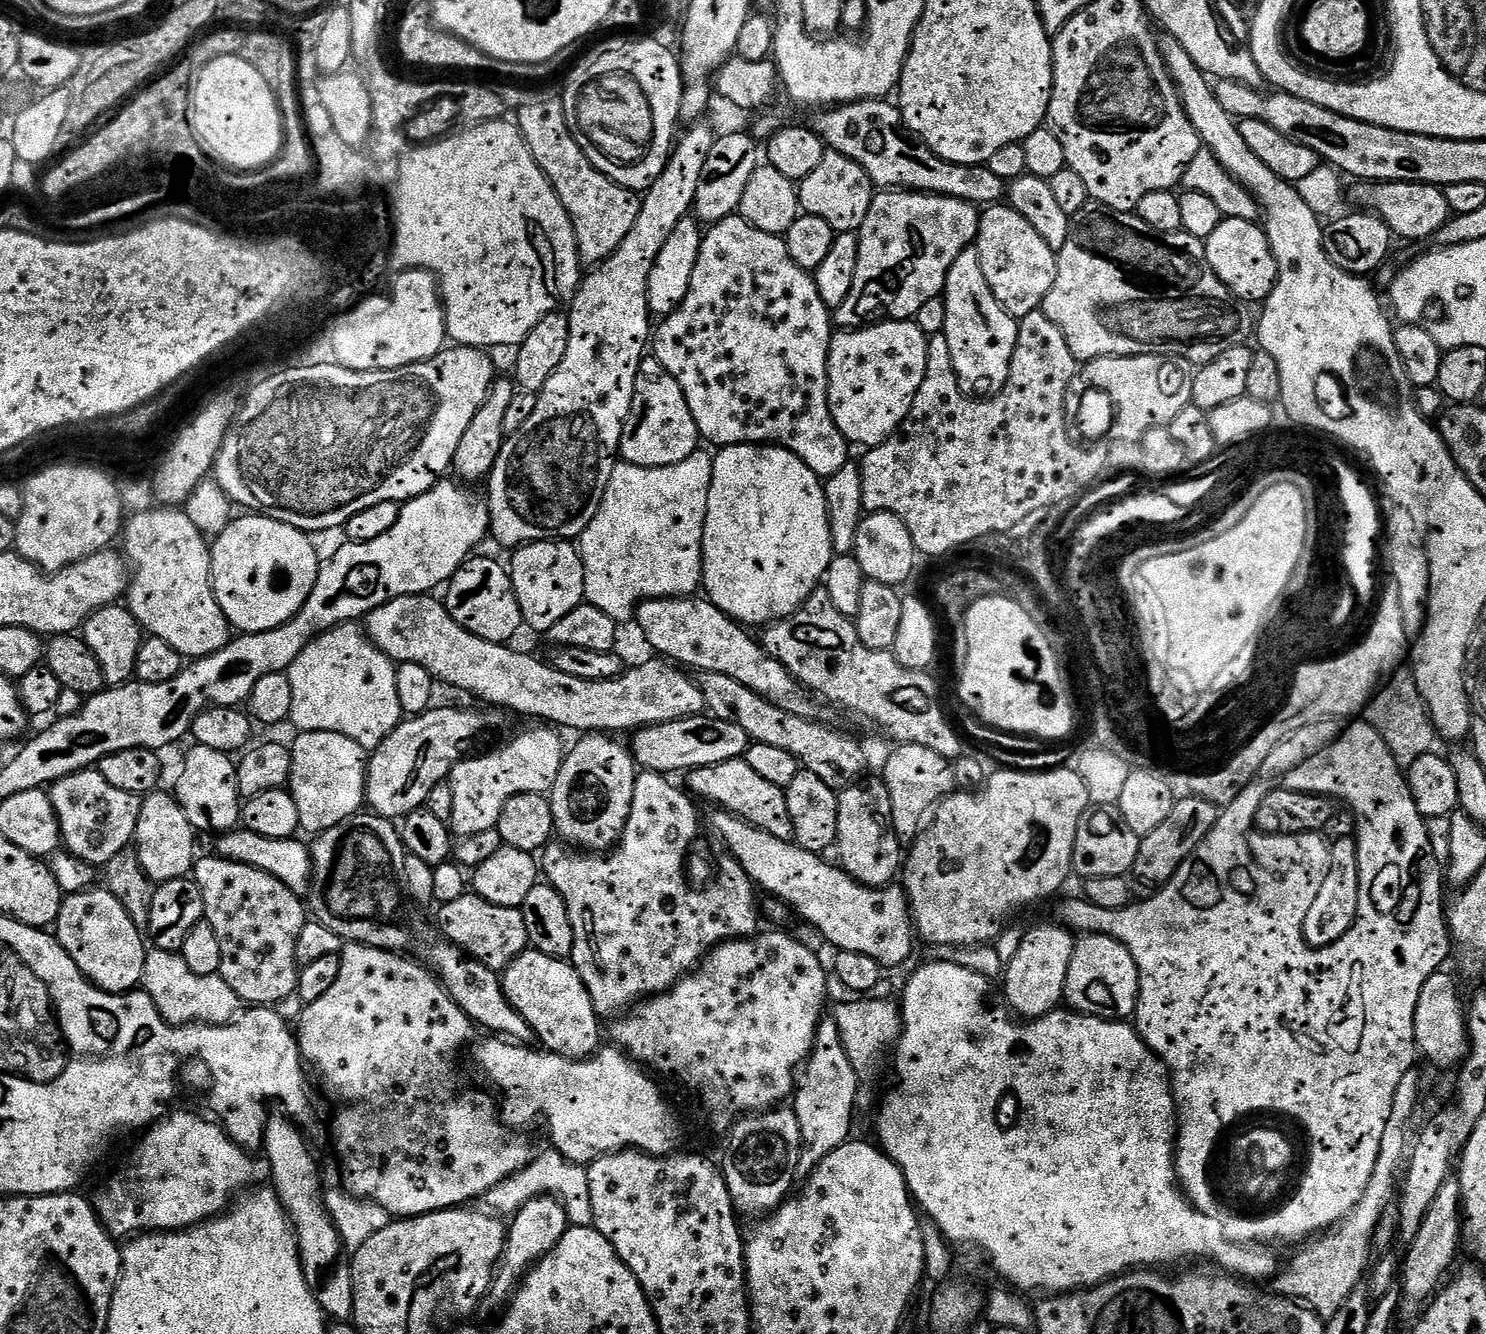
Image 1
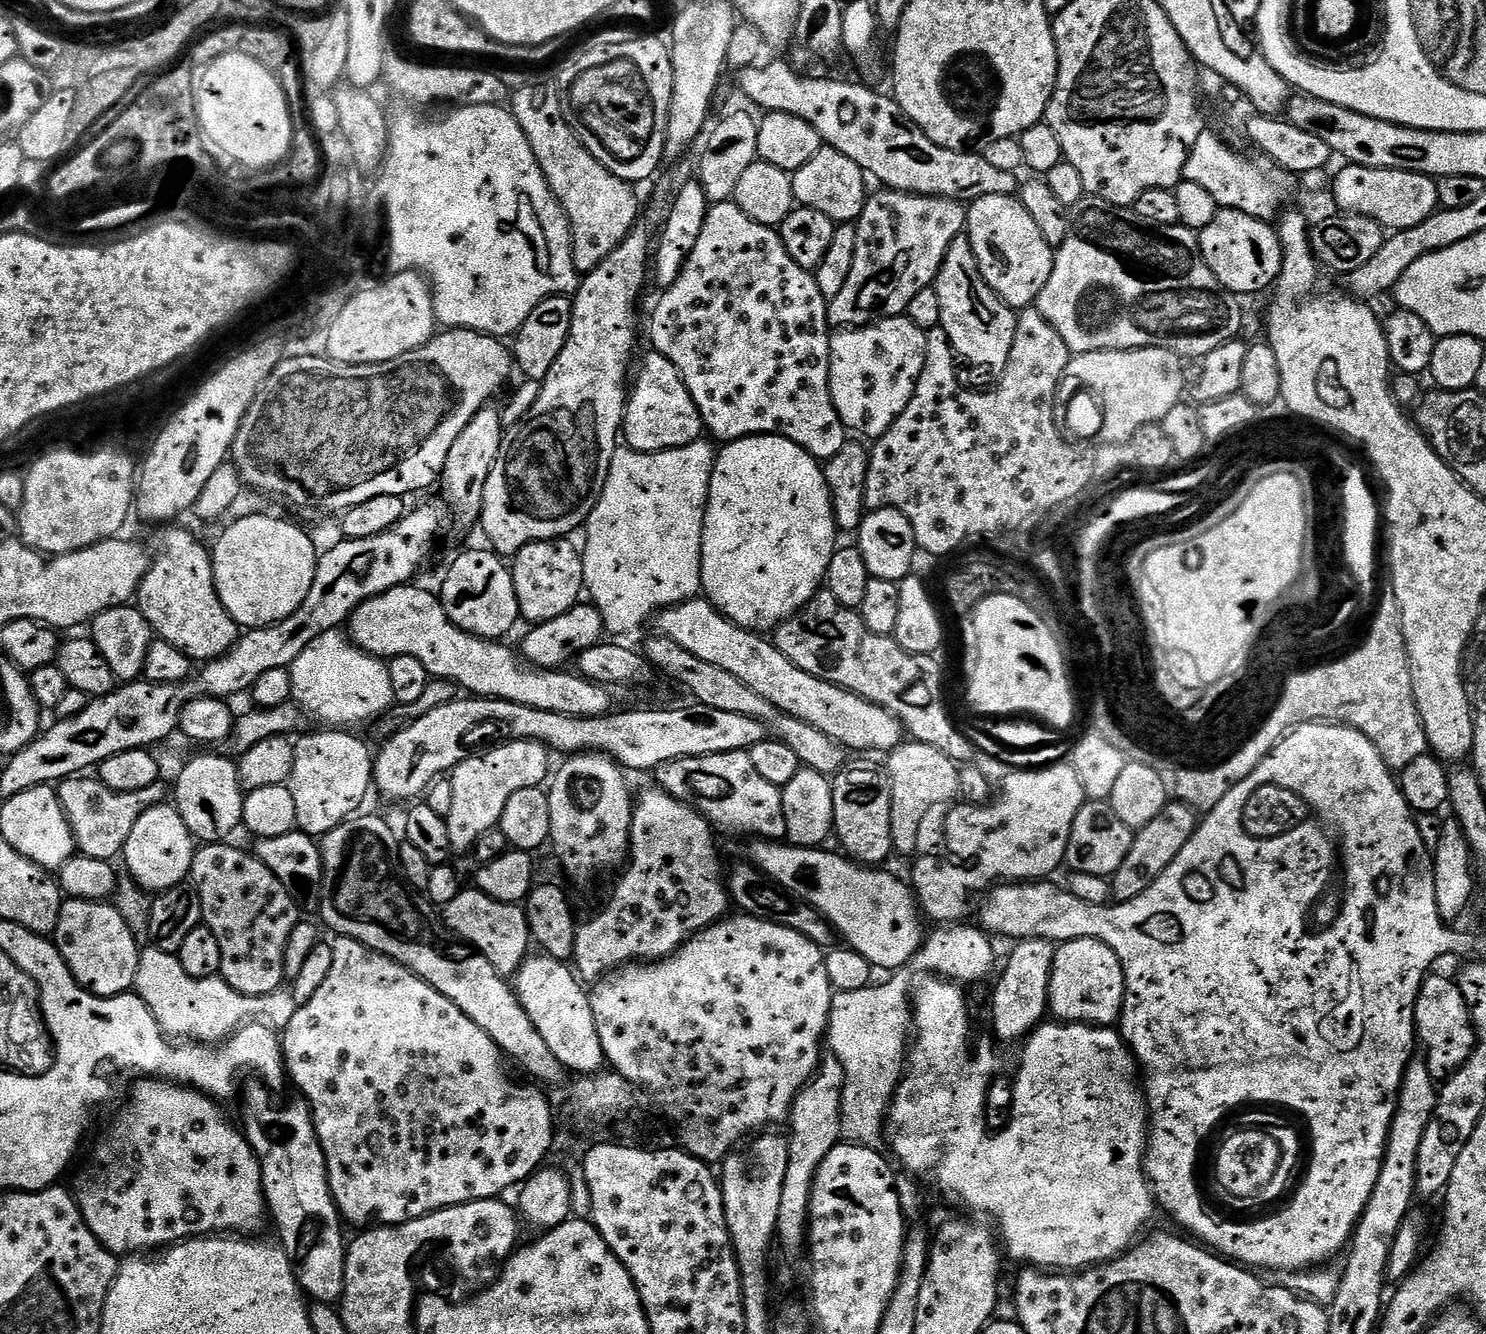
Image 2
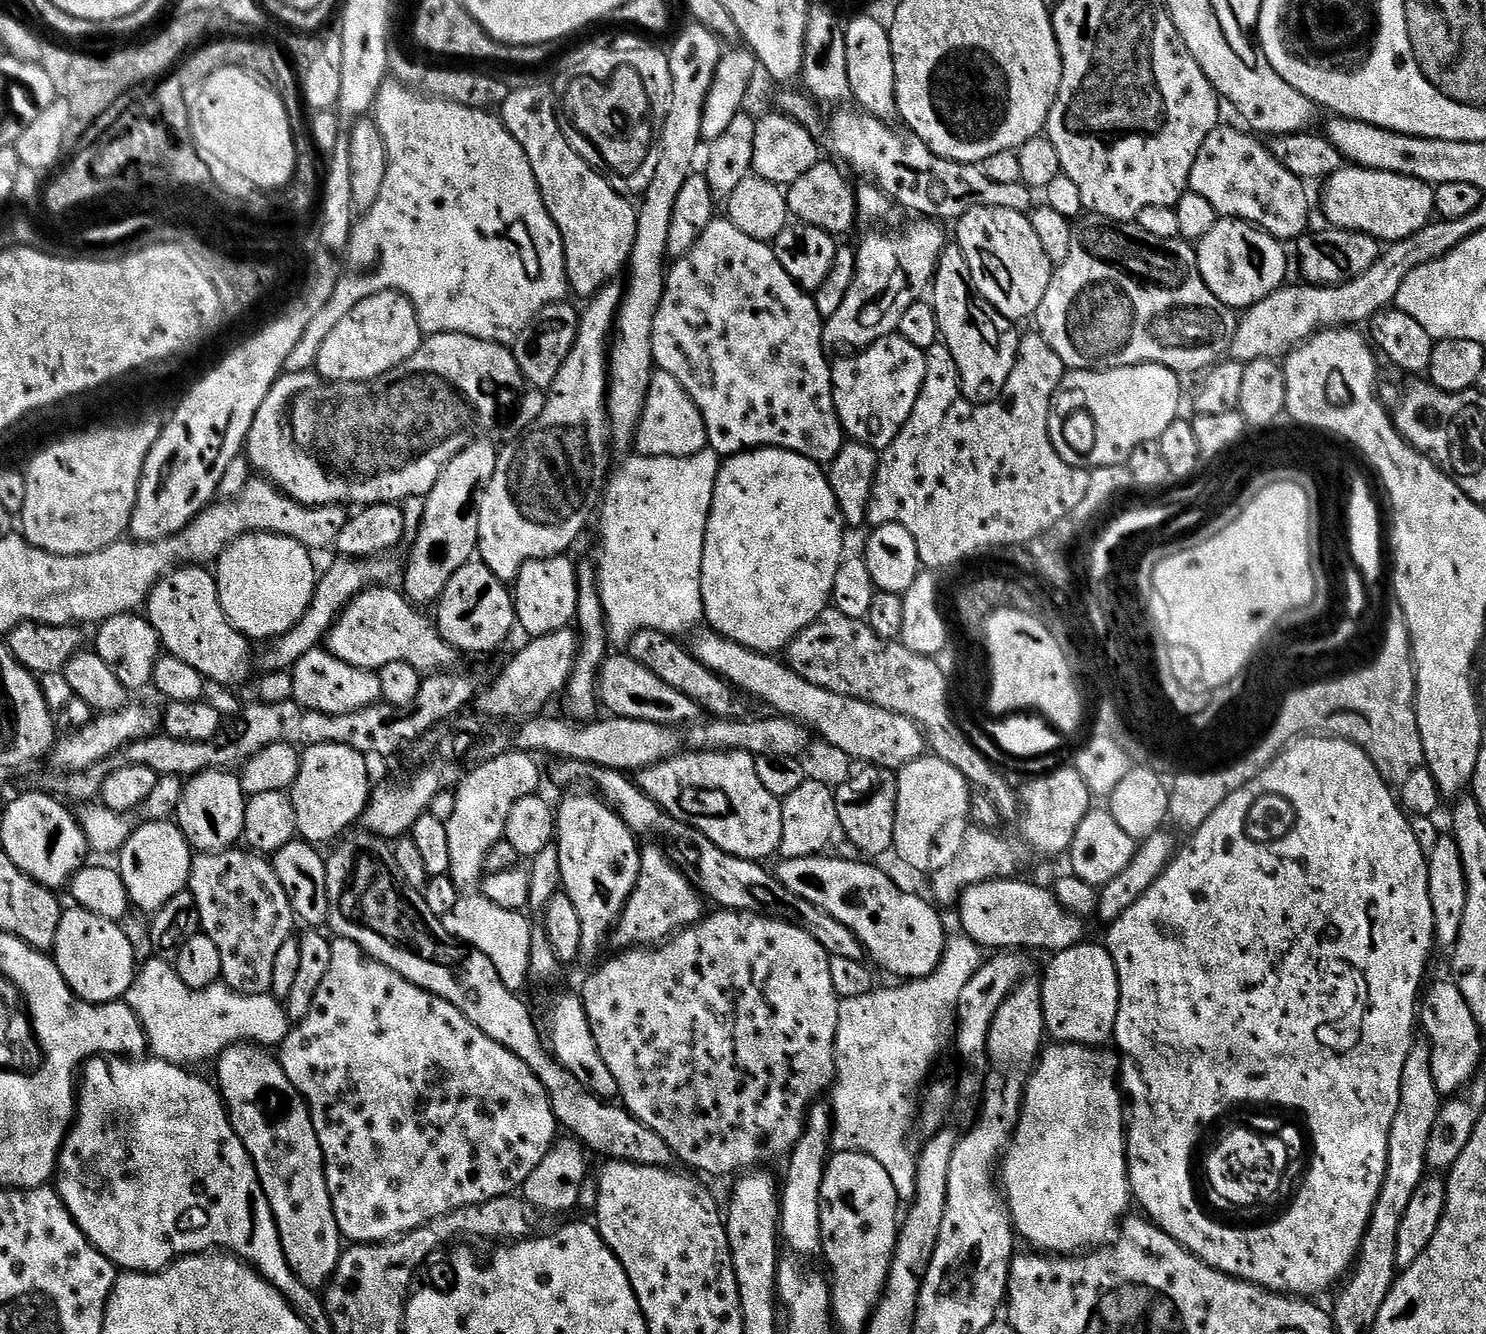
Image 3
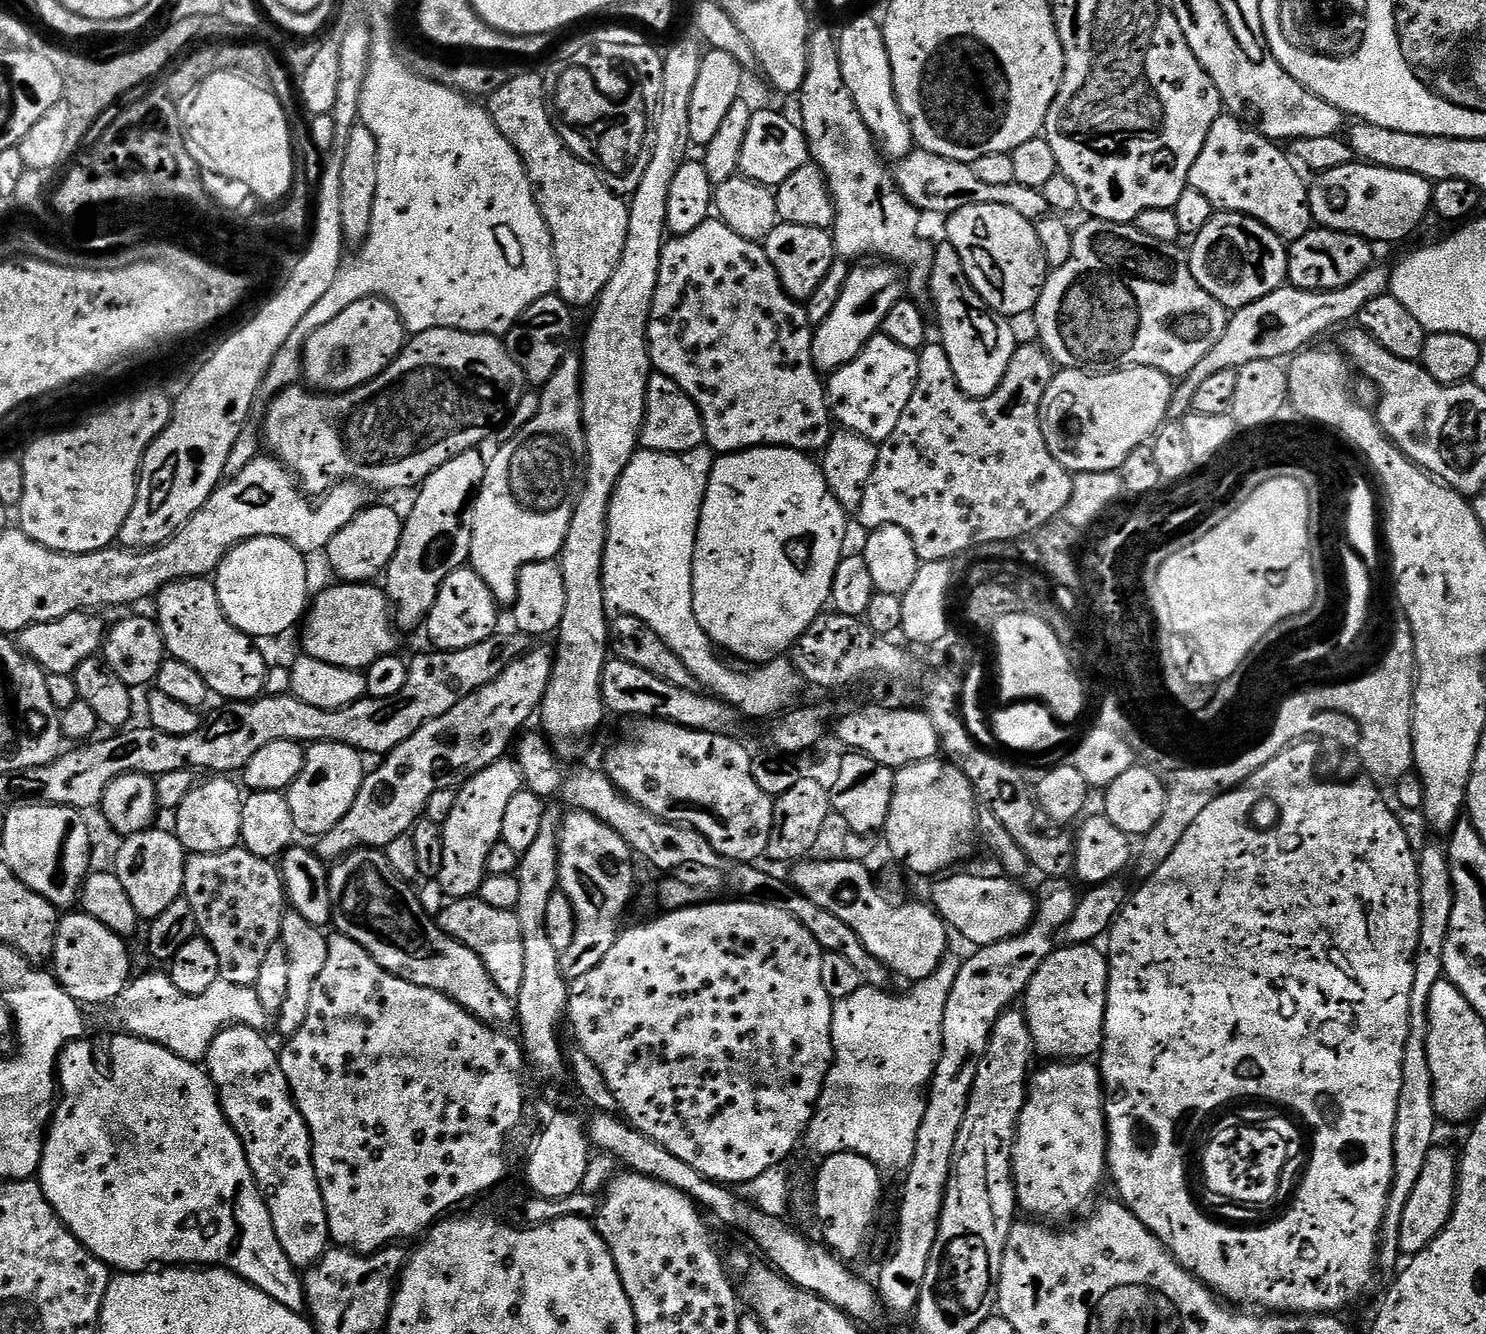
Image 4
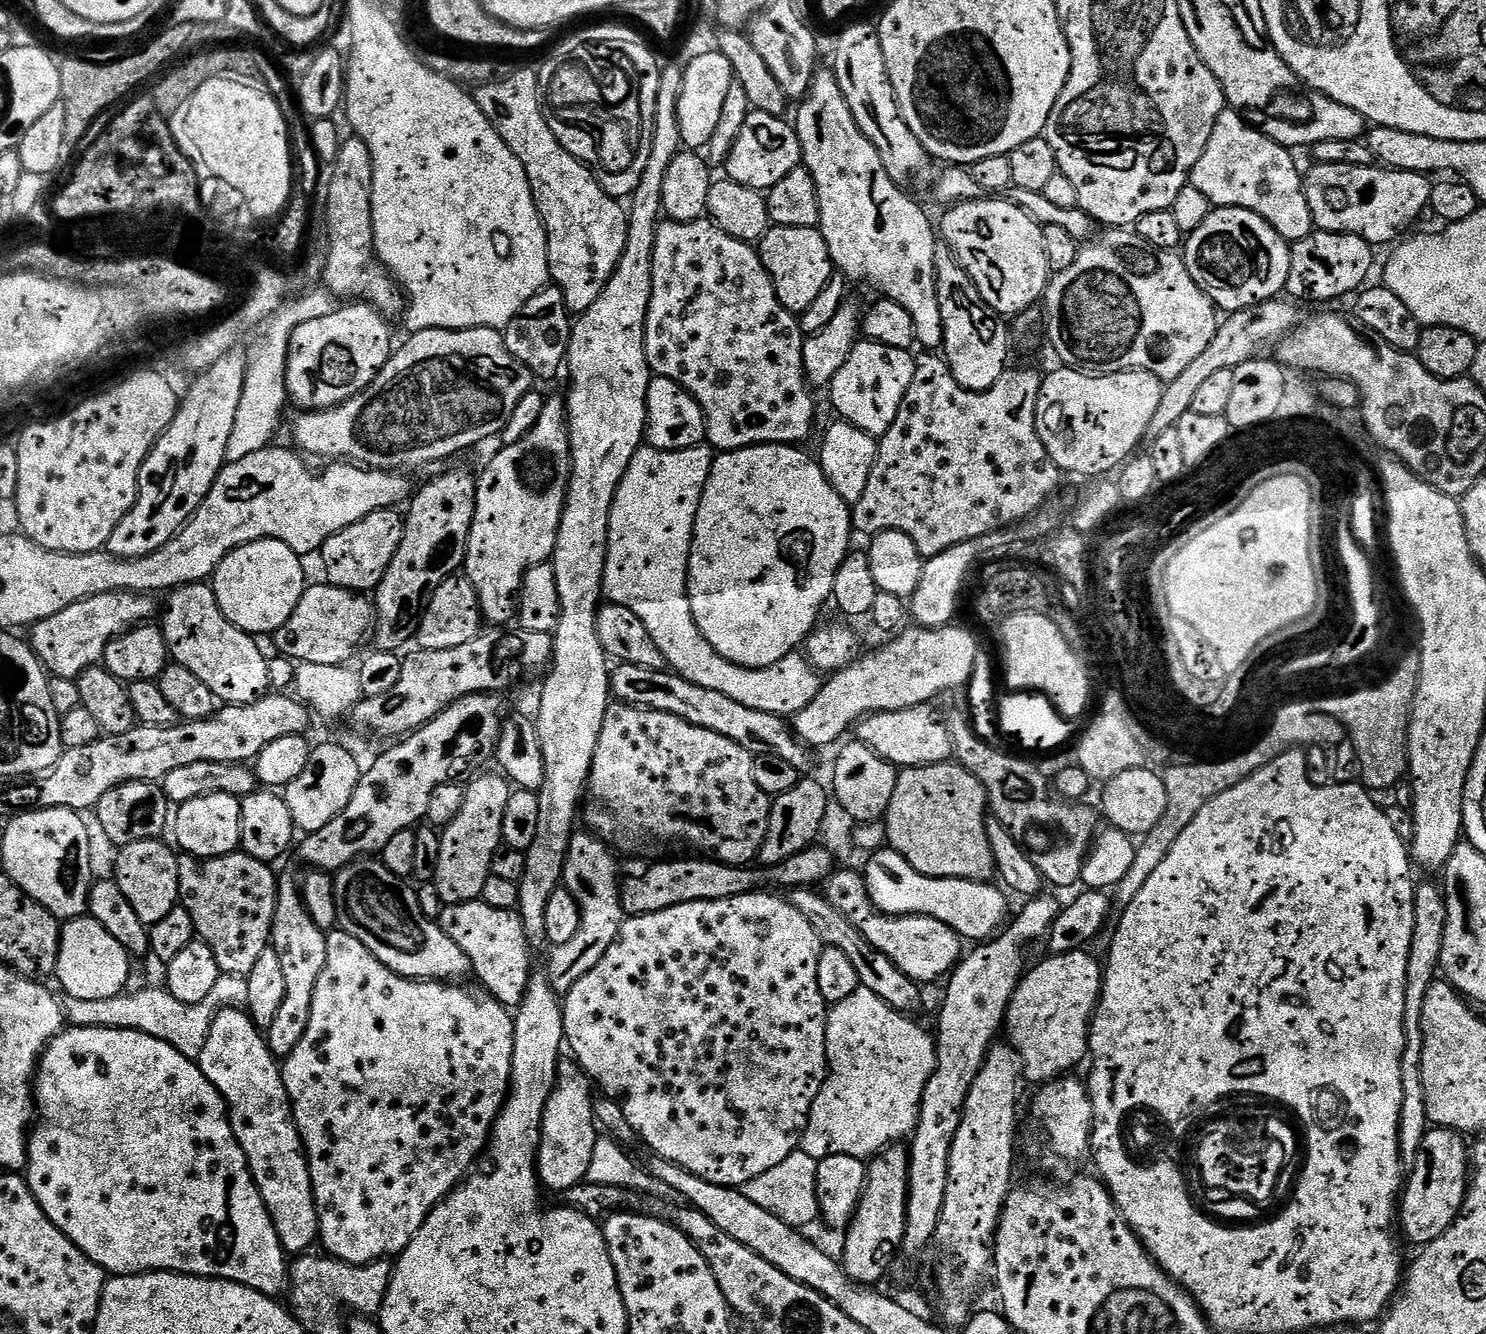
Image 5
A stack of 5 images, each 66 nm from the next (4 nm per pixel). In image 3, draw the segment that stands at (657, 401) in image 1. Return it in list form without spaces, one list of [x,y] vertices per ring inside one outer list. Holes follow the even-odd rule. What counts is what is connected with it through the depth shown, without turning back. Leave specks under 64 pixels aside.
[[[653,371],[648,393],[644,395],[644,409],[634,429],[635,451],[642,456],[693,456],[708,447],[706,422],[696,403],[686,394],[682,382],[674,374]]]

